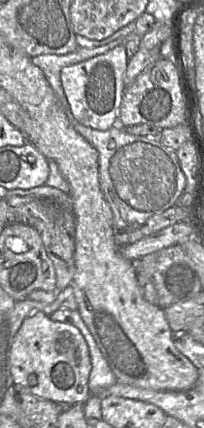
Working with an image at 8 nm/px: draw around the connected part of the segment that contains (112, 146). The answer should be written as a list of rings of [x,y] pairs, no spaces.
[[[120,37],[104,46],[94,48],[78,46],[74,52],[65,55],[42,54],[31,57],[32,63],[43,71],[71,125],[98,152],[99,184],[112,211],[114,230],[126,230],[141,225],[148,218],[175,206],[186,186],[186,177],[180,167],[176,150],[162,144],[159,138],[132,135],[124,127],[117,126],[105,131],[96,130],[79,123],[71,113],[61,84],[62,68],[104,54],[118,45],[124,45],[125,38]]]

